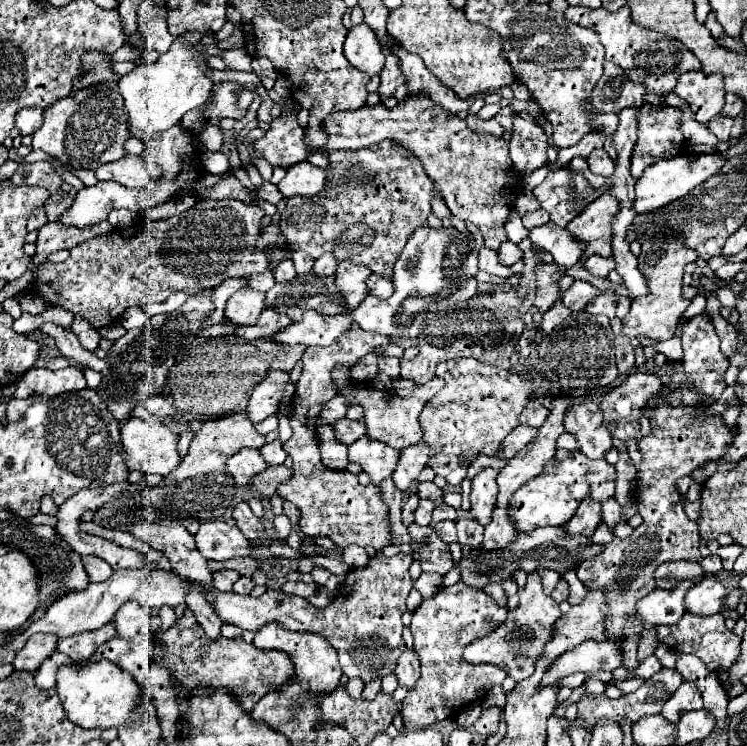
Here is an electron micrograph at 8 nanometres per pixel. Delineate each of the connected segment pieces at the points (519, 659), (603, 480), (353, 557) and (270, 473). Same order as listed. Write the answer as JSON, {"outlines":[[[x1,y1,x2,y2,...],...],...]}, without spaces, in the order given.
{"outlines":[[[535,572,529,574,527,584,523,588,519,588,519,598,521,598,519,606,509,610,505,624,501,624,495,632,469,644,463,650,465,658,469,660,470,664,488,663,499,666,517,682,523,678,529,678,533,674,535,662,537,662,545,642,549,642,549,636,553,636,553,624,561,616,559,604,551,596,543,594,541,578]],[[557,450,557,454,545,464,545,470,537,474,529,484,521,486,509,502,509,516,517,526,517,532,531,532,539,526,561,526,573,518,577,506,585,496,597,502,605,502,615,494,615,468,605,460,589,460,583,452]],[[347,546,343,550,343,562,349,566,349,568,357,568,357,566,365,566,365,562,369,560,365,548,361,546]],[[269,466,263,474,253,478,253,486,263,496,273,496,277,492,277,486,281,482,287,482,291,476,293,476,293,470,287,466]]]}

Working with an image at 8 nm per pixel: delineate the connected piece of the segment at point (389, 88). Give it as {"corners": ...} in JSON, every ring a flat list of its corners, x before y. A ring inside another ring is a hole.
{"corners":[[383,48,383,54,387,56,387,62,381,72,381,86,379,86,377,94,381,98,389,98,389,96,395,96,397,86,405,84,405,76,401,74,401,70,397,66,397,56,389,48]]}

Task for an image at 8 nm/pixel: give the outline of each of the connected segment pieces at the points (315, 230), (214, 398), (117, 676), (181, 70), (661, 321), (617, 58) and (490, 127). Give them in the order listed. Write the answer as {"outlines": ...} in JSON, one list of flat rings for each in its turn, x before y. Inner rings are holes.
{"outlines":[[[379,142,361,150,337,150,329,154,327,188,317,196,295,196,287,200,281,216,281,232,285,234,291,250,303,250,313,258,323,252,333,252,337,260,351,260,369,266,379,276,391,276,399,252,417,226,427,224,431,212,433,182,425,174,415,154,409,154,397,142]],[[197,336,167,374,163,396,171,406,175,406,179,414,185,414,189,420,207,422,221,416,229,416,247,408,247,400,253,388,271,370,291,372,291,368,303,356,303,350,305,346,289,346,289,348,281,344,273,346,273,342,269,340,247,342,241,338,225,340,225,336,217,338]],[[99,660,83,668,61,666,57,672,57,690,67,716,81,728,107,730,107,728,121,728,131,722,141,722,139,712,141,686,133,682,133,676,129,672,121,670,109,660]],[[175,38,171,50,167,54,161,54,153,66,141,64,125,78,121,78,119,92,125,98,131,134,137,136,139,130,163,132,179,124,185,112,203,106,213,86,209,70,211,66,207,64,207,56,201,50,197,50,197,44,181,42,181,38]],[[669,228,663,232,663,236,657,236,655,240,649,240,643,244,643,252,639,256,639,270,643,272,651,294,645,298,635,298,631,302,631,312,623,320,625,336,629,336,629,338,647,336,649,340,669,340,675,336,679,316,691,304,691,300,685,298,681,292,685,266,689,262,695,262,697,258,699,258,699,254,695,250,687,248,681,242,681,238]],[[569,6,567,12,565,12,565,18,573,24,595,30,601,38,601,44,605,46,607,60,617,62,625,70,625,74,629,78,633,78,633,82,643,84,649,92,673,90,675,84,677,84,677,78,683,72,701,68,699,58,691,50,687,50,683,44,679,44,677,40,669,38,667,34,653,32,653,30,647,30,643,26,637,26,631,20,629,6,623,6,617,12,609,12,605,8,589,10,589,8,581,8,581,6]],[[469,114,467,116,467,126,473,130,473,132,491,132,491,134,495,134,495,136,501,136,503,134,503,128,501,126,497,126,497,122,491,118,491,120,481,120,481,118,477,118,475,114]]]}

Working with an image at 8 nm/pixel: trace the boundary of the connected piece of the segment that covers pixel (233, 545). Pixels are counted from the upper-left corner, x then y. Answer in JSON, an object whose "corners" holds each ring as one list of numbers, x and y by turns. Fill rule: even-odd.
{"corners":[[207,522,201,524,195,534,197,548,209,560,231,560,239,556,251,556,249,540,237,530,237,526,229,526,227,522]]}

